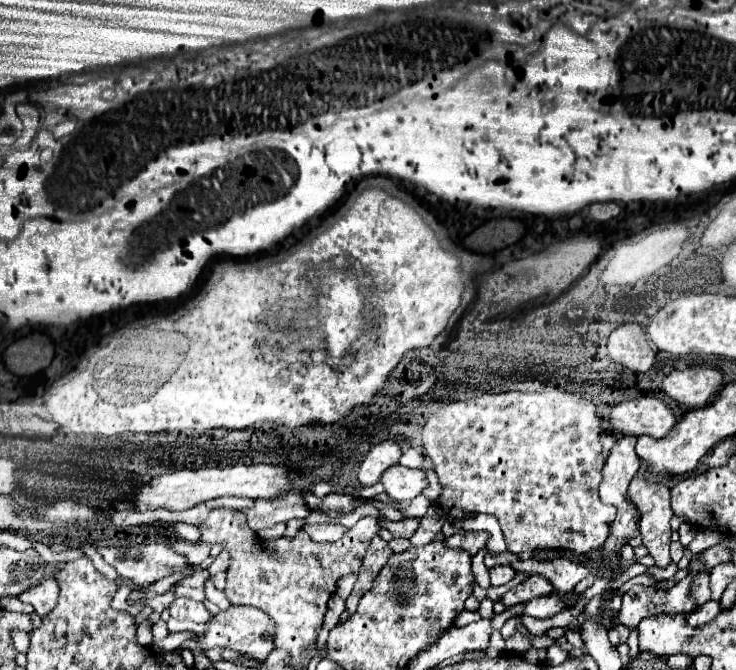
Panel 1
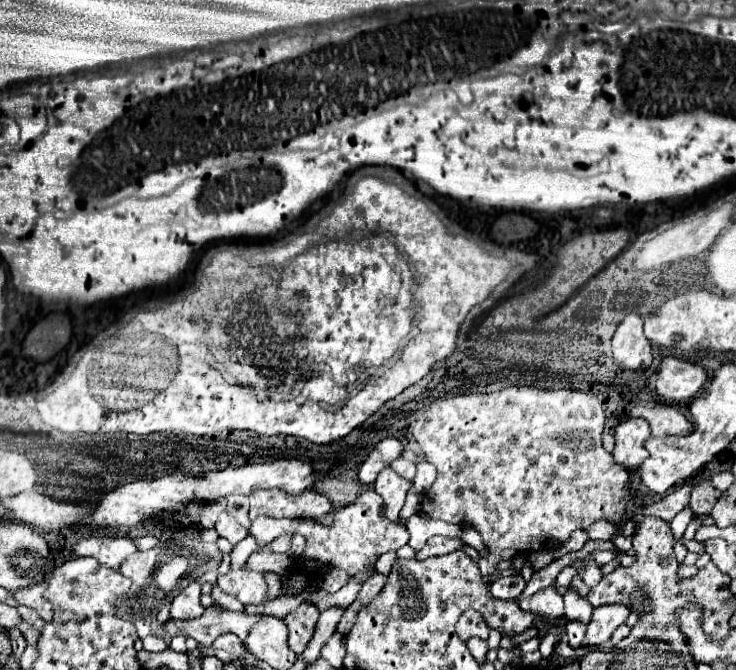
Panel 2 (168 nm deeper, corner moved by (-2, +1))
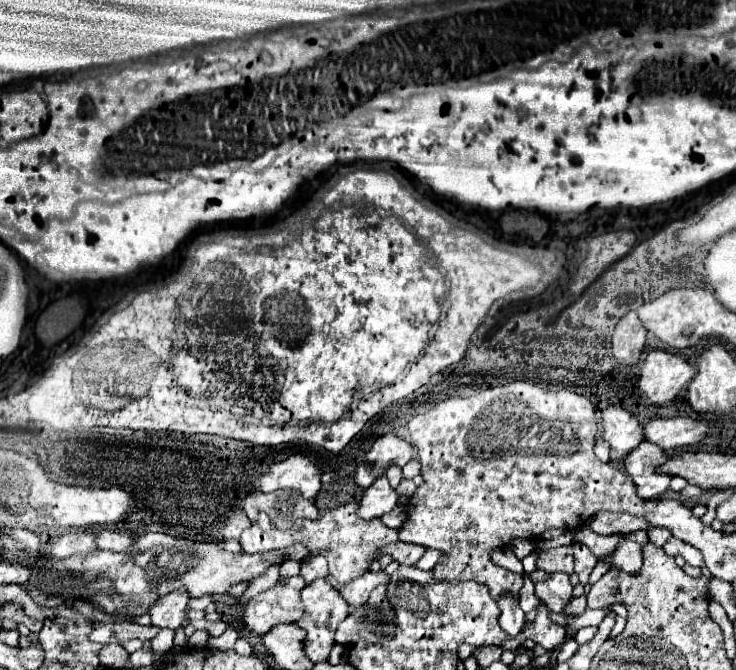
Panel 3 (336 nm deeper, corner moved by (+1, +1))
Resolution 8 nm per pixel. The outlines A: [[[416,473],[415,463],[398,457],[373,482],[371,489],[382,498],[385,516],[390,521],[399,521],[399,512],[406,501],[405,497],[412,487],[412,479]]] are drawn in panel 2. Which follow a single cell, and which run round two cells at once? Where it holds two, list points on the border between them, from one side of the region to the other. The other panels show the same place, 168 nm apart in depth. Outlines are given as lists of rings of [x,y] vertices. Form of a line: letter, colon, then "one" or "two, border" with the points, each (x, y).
A: two, border (391, 466), (390, 468), (397, 474), (411, 481)

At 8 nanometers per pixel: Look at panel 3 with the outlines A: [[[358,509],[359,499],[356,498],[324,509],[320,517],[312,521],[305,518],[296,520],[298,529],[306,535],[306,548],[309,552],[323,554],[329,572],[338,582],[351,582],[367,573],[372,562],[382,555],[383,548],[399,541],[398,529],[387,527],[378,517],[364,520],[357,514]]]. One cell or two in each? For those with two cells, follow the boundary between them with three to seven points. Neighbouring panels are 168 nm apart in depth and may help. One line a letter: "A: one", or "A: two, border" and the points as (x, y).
A: one

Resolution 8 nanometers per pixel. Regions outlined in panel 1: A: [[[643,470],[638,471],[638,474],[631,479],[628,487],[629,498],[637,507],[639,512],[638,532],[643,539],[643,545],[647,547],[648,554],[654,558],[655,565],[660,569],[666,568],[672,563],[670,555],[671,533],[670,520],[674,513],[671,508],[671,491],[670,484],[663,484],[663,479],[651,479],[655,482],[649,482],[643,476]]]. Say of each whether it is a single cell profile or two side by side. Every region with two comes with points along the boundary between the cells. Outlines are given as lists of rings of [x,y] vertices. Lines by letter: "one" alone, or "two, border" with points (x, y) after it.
A: one

